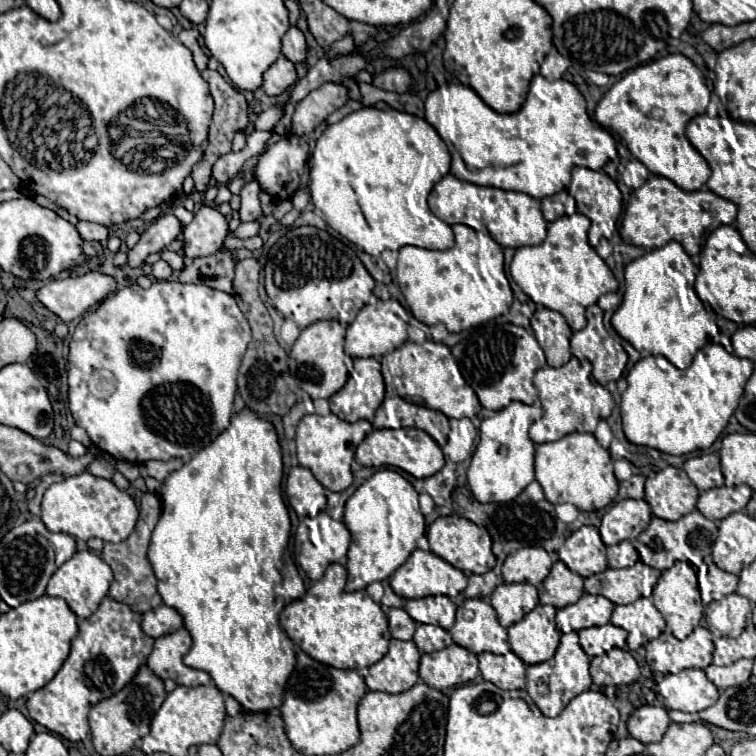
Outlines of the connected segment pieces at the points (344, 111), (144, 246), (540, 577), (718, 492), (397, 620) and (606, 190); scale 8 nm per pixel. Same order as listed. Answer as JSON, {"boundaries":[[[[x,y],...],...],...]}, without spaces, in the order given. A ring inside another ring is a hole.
{"boundaries":[[[[347,100],[347,102],[345,102],[345,106],[341,106],[339,110],[335,110],[335,112],[327,118],[327,122],[329,122],[329,124],[335,124],[335,122],[339,122],[341,118],[345,118],[347,114],[351,114],[351,112],[355,112],[355,110],[359,110],[359,108],[361,108],[361,102]]],[[[171,214],[159,216],[141,234],[141,240],[127,252],[127,264],[131,268],[141,266],[151,252],[159,252],[159,250],[167,248],[179,236],[179,232],[181,232],[181,222],[175,216],[171,216]]],[[[527,546],[507,556],[501,572],[505,582],[529,582],[541,584],[549,574],[553,560],[541,546]]],[[[747,485],[732,488],[721,486],[699,494],[697,510],[709,520],[723,520],[725,516],[744,509],[753,494]]],[[[391,608],[389,612],[389,632],[397,640],[411,640],[415,634],[417,622],[403,610],[403,608]]],[[[573,168],[573,180],[571,186],[567,188],[567,192],[575,198],[577,202],[577,212],[585,214],[591,220],[591,228],[589,228],[589,244],[597,246],[601,238],[610,239],[616,231],[616,220],[621,214],[621,192],[617,188],[617,184],[605,174],[605,172],[595,172],[589,168]]]]}

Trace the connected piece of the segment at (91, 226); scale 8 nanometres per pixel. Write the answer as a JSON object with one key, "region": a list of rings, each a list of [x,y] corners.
{"region":[[[77,222],[77,232],[81,234],[83,240],[97,240],[101,244],[105,244],[109,236],[109,230],[95,222]]]}

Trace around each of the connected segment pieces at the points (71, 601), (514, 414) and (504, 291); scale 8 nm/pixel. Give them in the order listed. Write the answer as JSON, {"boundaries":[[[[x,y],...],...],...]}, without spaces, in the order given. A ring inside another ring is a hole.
{"boundaries":[[[[83,550],[83,552],[73,554],[73,558],[69,558],[65,564],[61,564],[57,568],[57,572],[49,580],[47,594],[63,598],[79,618],[87,618],[97,612],[101,600],[109,592],[111,582],[113,582],[113,572],[111,572],[109,564],[99,554],[95,554],[91,550]]],[[[511,402],[507,408],[495,412],[491,418],[485,418],[479,428],[479,444],[471,458],[467,470],[467,480],[473,496],[479,502],[509,502],[515,500],[527,484],[535,480],[533,458],[535,442],[529,438],[529,426],[539,420],[543,414],[537,406],[527,406],[523,402]]],[[[455,224],[455,246],[451,250],[425,250],[403,246],[397,260],[397,280],[413,316],[431,326],[443,322],[449,332],[461,332],[509,312],[513,294],[505,276],[502,247],[487,234]],[[477,246],[481,252],[477,258]]]]}

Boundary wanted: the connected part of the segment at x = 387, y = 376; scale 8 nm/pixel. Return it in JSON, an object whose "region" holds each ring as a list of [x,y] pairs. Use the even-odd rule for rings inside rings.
{"region":[[[426,340],[423,344],[405,342],[397,350],[385,355],[380,363],[387,397],[421,398],[427,408],[439,410],[455,419],[472,419],[481,412],[477,394],[469,388],[451,349],[443,343],[432,340]]]}

